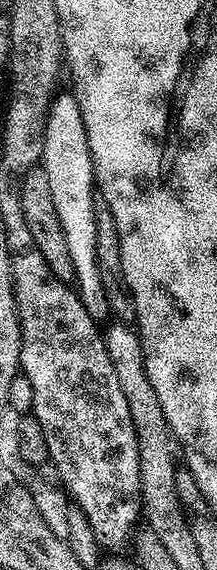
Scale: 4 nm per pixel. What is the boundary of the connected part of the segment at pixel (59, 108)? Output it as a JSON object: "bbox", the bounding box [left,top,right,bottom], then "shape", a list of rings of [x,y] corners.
{"bbox":[42,91,112,323],"shape":[[[68,91],[63,93],[61,92],[53,100],[48,112],[48,123],[44,132],[42,167],[50,179],[50,192],[54,199],[54,207],[58,211],[58,220],[62,222],[62,231],[66,235],[66,247],[70,250],[70,259],[74,263],[74,271],[76,272],[74,288],[76,294],[82,299],[82,307],[86,307],[86,311],[90,314],[90,319],[94,319],[97,323],[104,323],[112,317],[112,308],[110,307],[110,299],[106,299],[106,287],[102,287],[102,279],[98,271],[96,248],[94,247],[98,193],[94,188],[90,143],[86,139],[86,127],[82,123],[82,111],[78,107],[75,96]]]}

